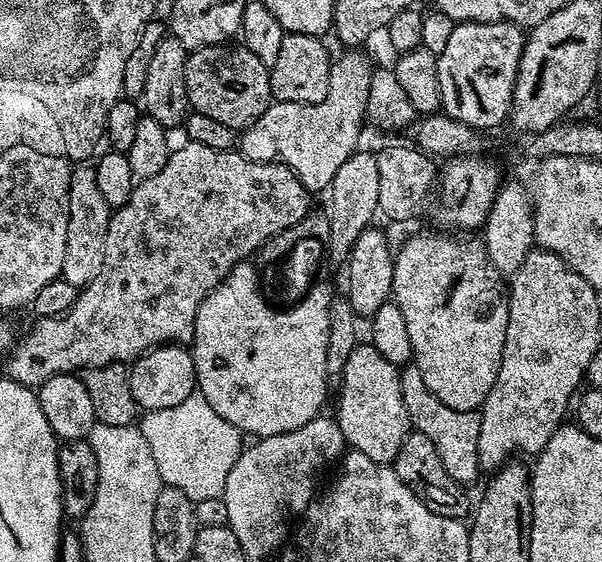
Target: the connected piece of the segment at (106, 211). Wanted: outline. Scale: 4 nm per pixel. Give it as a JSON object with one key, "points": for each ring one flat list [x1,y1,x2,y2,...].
{"points":[[90,164,75,165,71,172,70,191,68,192,70,201,68,244,64,252,64,268,61,278,68,284,79,288,86,286,96,276,96,272,100,272,102,245,112,213,111,206,105,202,97,187,94,169,95,167]]}

